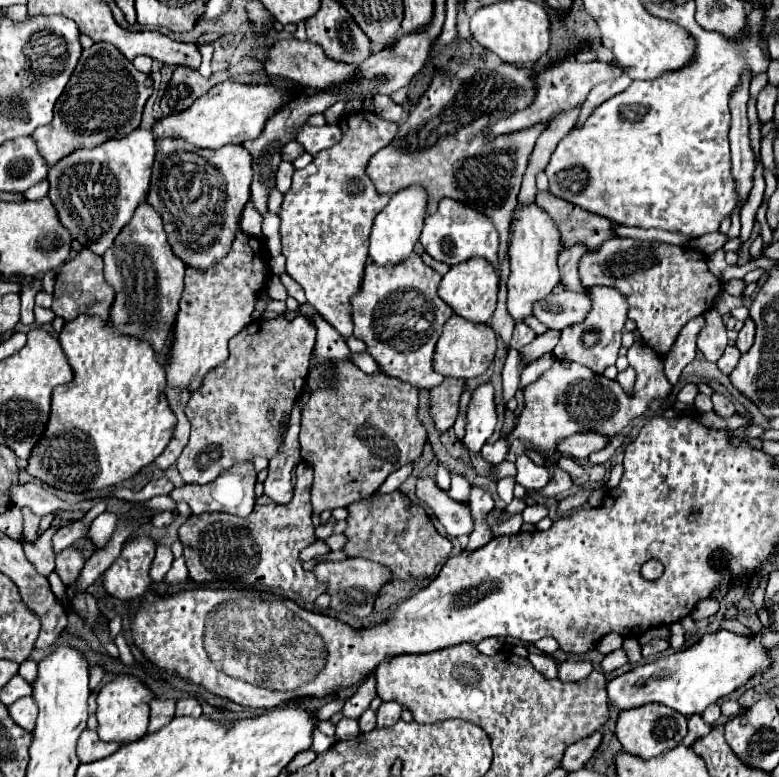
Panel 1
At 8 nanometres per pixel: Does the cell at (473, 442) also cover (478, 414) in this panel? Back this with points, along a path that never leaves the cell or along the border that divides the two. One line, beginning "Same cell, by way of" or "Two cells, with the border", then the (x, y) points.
Same cell, by way of (479, 438), (486, 431)

